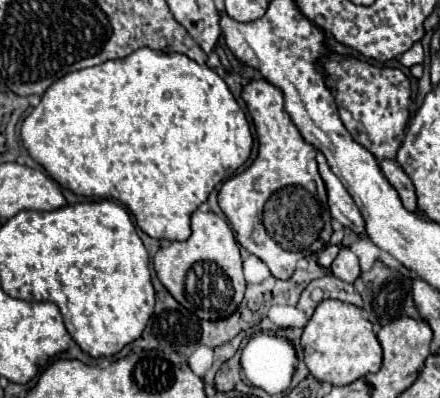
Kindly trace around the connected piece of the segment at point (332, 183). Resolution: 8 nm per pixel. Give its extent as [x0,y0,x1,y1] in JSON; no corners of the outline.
[316,152,368,238]

